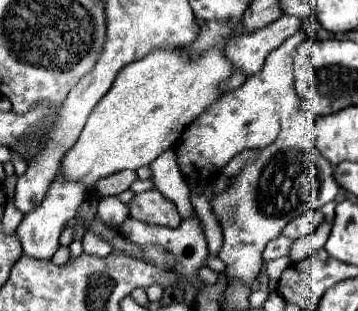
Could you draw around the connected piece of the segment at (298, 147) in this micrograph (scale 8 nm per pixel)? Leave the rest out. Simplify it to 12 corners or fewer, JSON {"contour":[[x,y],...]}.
{"contour":[[292,109],[210,205],[228,277],[250,285],[292,217],[336,197]]}

